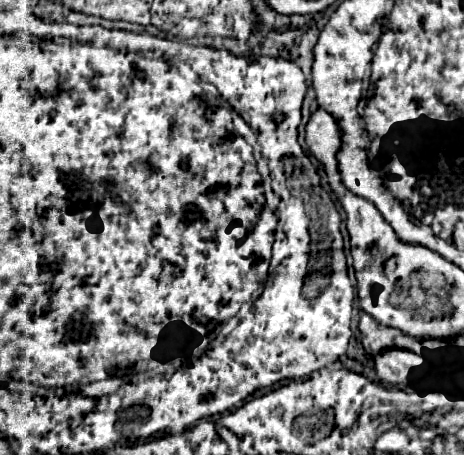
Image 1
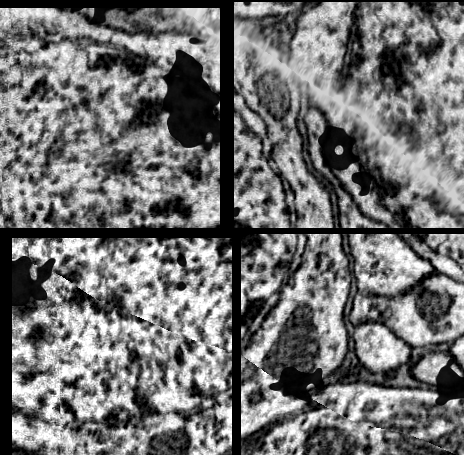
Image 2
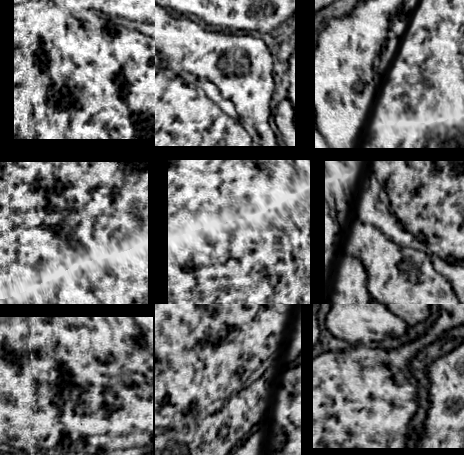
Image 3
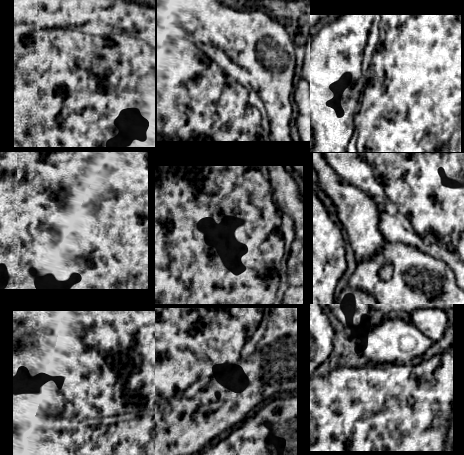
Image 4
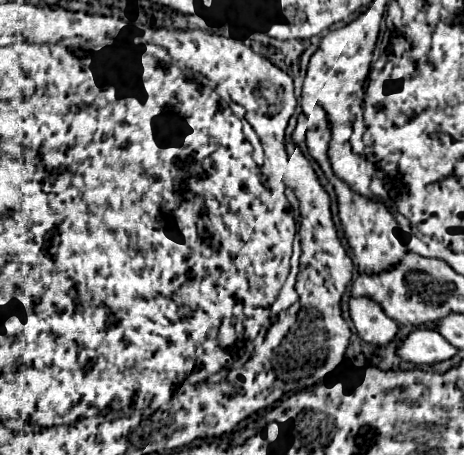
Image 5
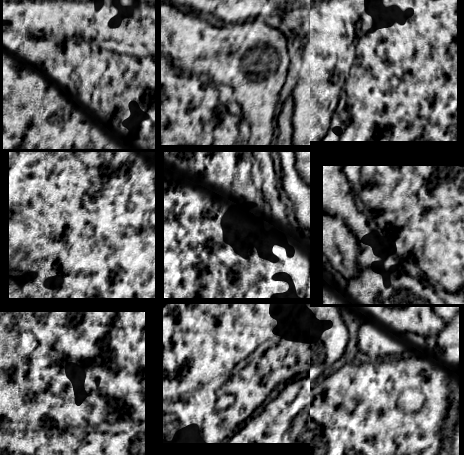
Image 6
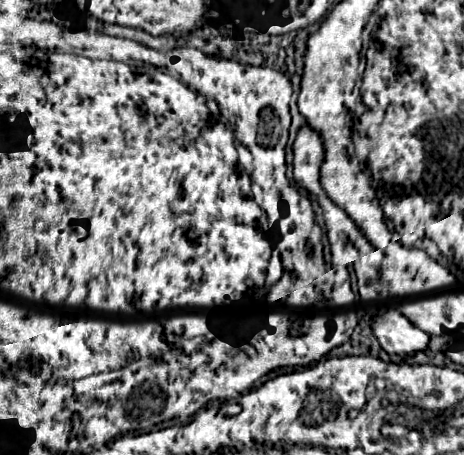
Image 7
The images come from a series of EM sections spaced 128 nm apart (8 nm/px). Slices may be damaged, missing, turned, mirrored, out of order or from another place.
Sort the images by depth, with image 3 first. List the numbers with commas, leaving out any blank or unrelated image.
3, 6, 4, 5, 2, 7, 1

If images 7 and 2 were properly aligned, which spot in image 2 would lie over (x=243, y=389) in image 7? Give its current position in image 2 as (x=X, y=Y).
(x=256, y=427)

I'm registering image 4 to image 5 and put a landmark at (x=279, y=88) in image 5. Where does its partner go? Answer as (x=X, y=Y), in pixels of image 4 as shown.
(x=285, y=56)

